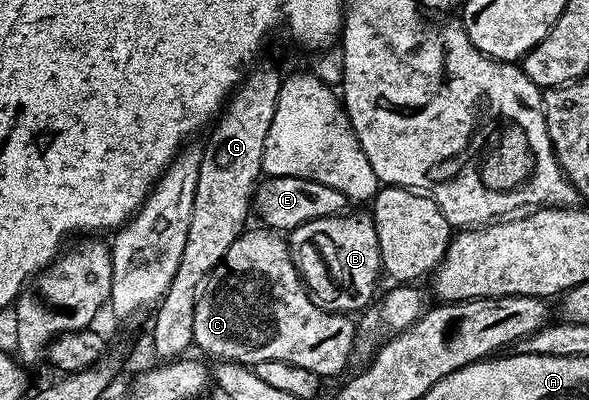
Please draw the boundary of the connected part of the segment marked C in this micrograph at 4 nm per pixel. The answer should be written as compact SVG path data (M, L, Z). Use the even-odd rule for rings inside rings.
M246 230L242 232L241 237L235 242L231 242L231 246L227 250L227 254L218 262L211 270L211 274L201 285L197 293L197 301L195 302L195 318L193 319L193 344L201 347L209 356L214 356L214 361L228 362L231 364L248 364L254 366L259 362L267 362L268 359L275 359L281 363L294 364L295 366L303 366L303 370L311 370L316 376L328 378L328 376L337 376L349 364L349 356L354 355L354 344L356 342L357 325L352 315L330 310L321 307L316 299L314 301L309 297L307 289L301 285L301 276L297 273L297 268L293 265L293 256L290 245L284 244L282 237L273 230L261 230L265 232L252 232Z

